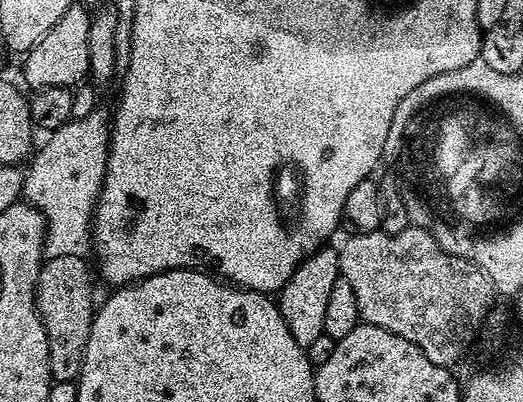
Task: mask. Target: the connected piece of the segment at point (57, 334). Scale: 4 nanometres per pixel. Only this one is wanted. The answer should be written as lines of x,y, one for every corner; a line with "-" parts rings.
57,256
56,258
48,258
44,261
41,272
37,276
37,292
35,293
35,307
39,309
41,320
45,324
45,336
49,340
49,368
51,369
51,377
56,382
75,382
81,372
81,364
85,356
85,344
89,344
89,328
95,319
97,309
97,297
95,298
95,290
91,287
91,270
93,274
93,266
87,263
88,259
84,256

